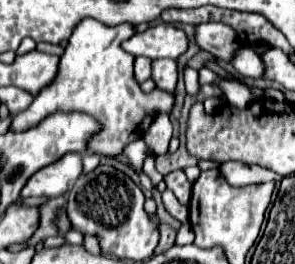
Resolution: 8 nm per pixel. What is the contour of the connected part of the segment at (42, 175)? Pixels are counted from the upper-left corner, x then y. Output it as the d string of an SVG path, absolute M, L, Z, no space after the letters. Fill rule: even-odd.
M65 155L57 163L43 167L25 183L21 197L59 197L65 195L69 183L81 175L81 155Z

